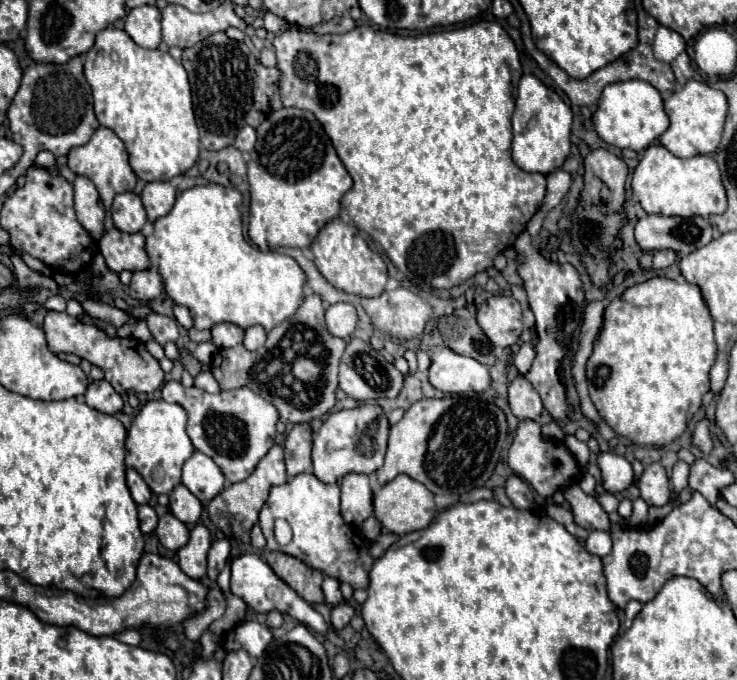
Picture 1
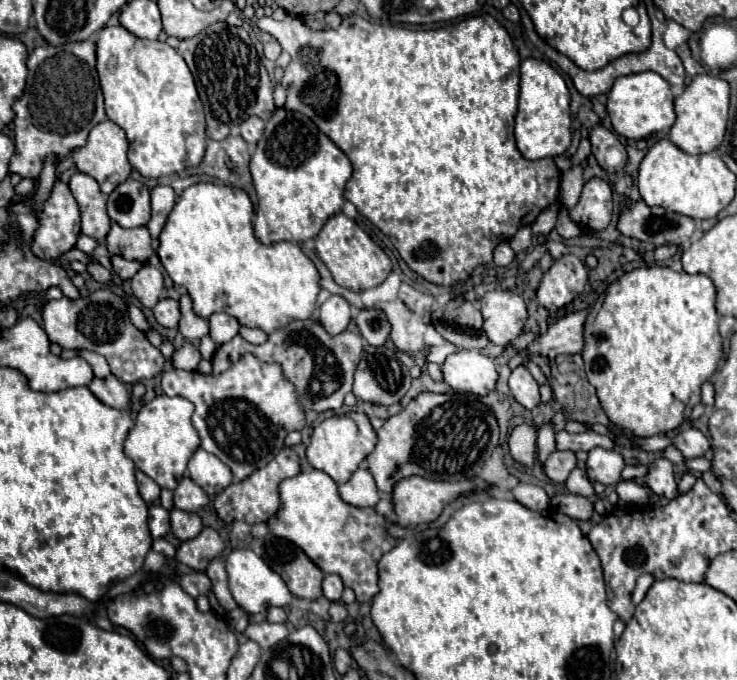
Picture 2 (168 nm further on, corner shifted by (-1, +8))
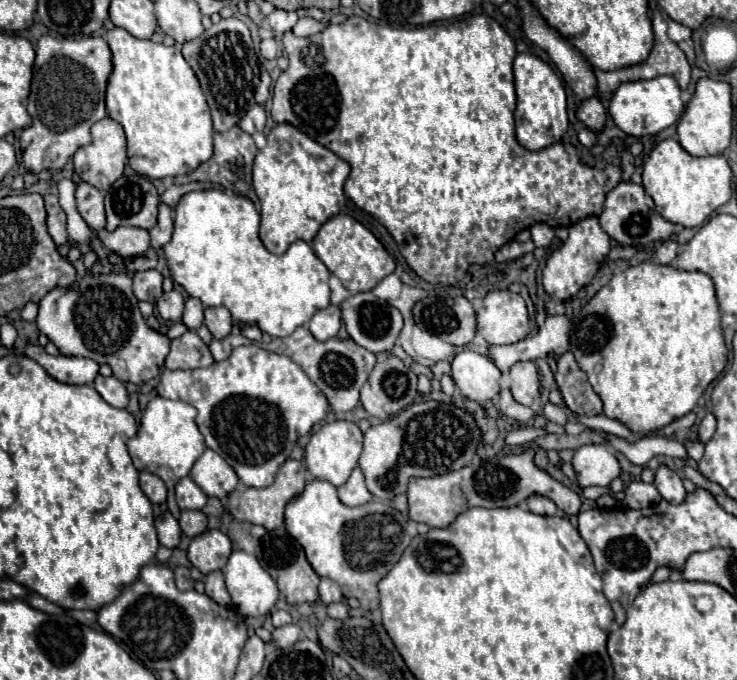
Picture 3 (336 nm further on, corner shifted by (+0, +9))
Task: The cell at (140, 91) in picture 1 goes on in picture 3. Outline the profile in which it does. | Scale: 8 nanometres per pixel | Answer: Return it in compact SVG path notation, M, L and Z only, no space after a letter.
M114 27L106 33L112 51L112 73L106 87L108 117L118 121L128 137L128 163L148 179L184 175L212 157L212 119L200 83L178 47L136 39Z

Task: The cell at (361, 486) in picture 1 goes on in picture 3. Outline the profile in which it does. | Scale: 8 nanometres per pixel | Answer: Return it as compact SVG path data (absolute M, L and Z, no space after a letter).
M356 467L350 475L350 479L338 487L338 497L344 505L364 505L368 501L372 501L372 493L366 489L366 483L364 483L364 473Z

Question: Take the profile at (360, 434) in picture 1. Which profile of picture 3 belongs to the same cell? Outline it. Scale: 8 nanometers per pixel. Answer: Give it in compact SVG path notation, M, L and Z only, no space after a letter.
M332 421L332 423L326 423L322 425L308 441L306 445L306 453L304 453L304 459L306 459L306 467L310 469L312 477L316 479L324 479L324 481L330 481L332 485L342 485L352 469L358 465L358 457L362 453L362 431L356 423L352 421Z

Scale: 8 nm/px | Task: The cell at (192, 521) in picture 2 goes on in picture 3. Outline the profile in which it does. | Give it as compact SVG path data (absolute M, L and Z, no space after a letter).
M182 511L178 521L180 521L182 533L188 535L188 537L200 535L202 531L206 531L206 525L208 525L206 515L202 511Z

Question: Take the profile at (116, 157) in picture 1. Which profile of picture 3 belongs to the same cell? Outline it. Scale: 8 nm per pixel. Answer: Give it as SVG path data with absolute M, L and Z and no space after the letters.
M104 117L102 121L94 123L92 125L92 143L90 145L84 145L80 147L74 157L74 169L76 173L80 175L82 181L94 185L96 189L100 191L108 191L108 187L122 177L124 173L124 165L128 163L128 155L126 155L126 135L124 135L124 129L120 123L116 123L114 119L110 117Z

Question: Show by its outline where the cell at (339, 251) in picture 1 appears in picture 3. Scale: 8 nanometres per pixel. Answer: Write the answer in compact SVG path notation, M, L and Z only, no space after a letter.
M340 213L328 219L314 237L312 249L328 267L328 271L336 275L350 293L370 291L376 283L380 283L386 275L394 271L394 259L386 253L382 243L350 215Z

